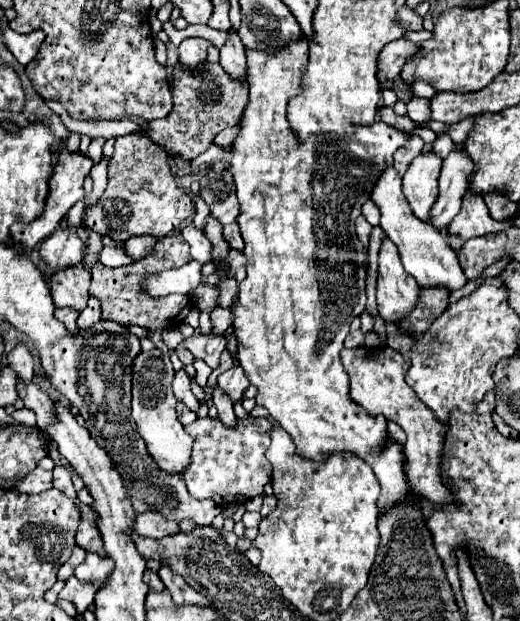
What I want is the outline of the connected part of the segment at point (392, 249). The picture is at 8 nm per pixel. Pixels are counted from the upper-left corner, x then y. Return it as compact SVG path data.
M384 239L380 247L376 279L380 317L384 321L398 323L414 309L418 301L418 291L420 287L416 285L416 279L412 279L412 275L408 275L400 263L396 245L390 239Z

